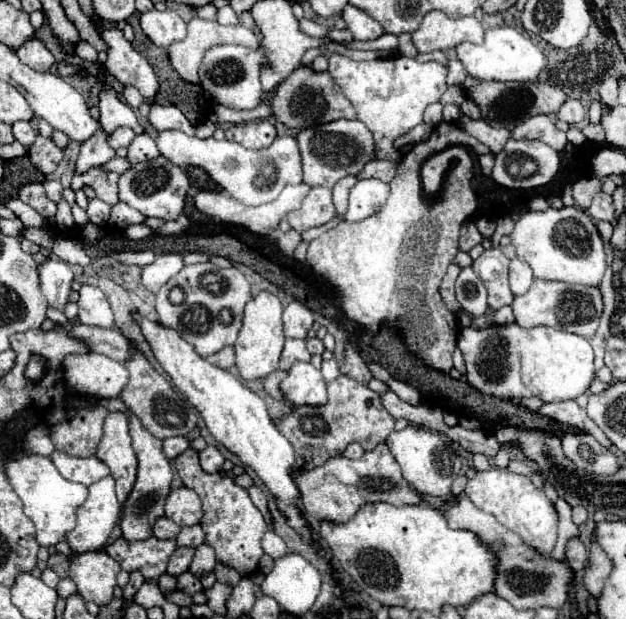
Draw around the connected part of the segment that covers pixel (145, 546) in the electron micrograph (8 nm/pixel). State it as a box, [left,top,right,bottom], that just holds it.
[105,537,176,579]

